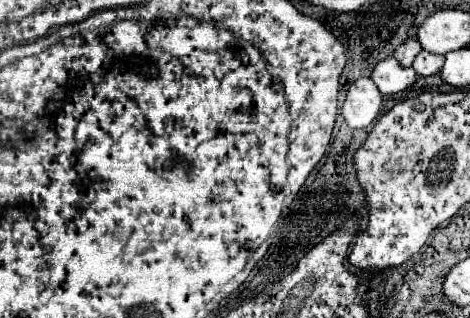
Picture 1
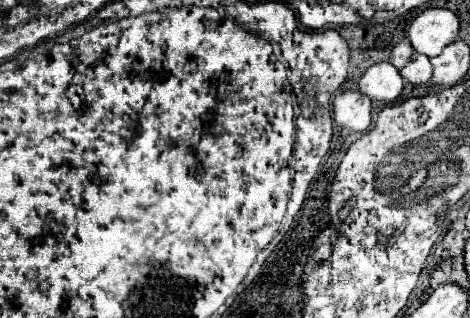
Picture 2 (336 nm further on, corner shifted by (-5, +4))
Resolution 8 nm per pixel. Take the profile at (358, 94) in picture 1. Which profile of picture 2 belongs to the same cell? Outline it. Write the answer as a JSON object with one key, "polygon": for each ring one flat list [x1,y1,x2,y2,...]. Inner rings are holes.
{"polygon":[[343,90,333,100,335,122,353,130,365,132,371,126,371,98,359,90]]}

